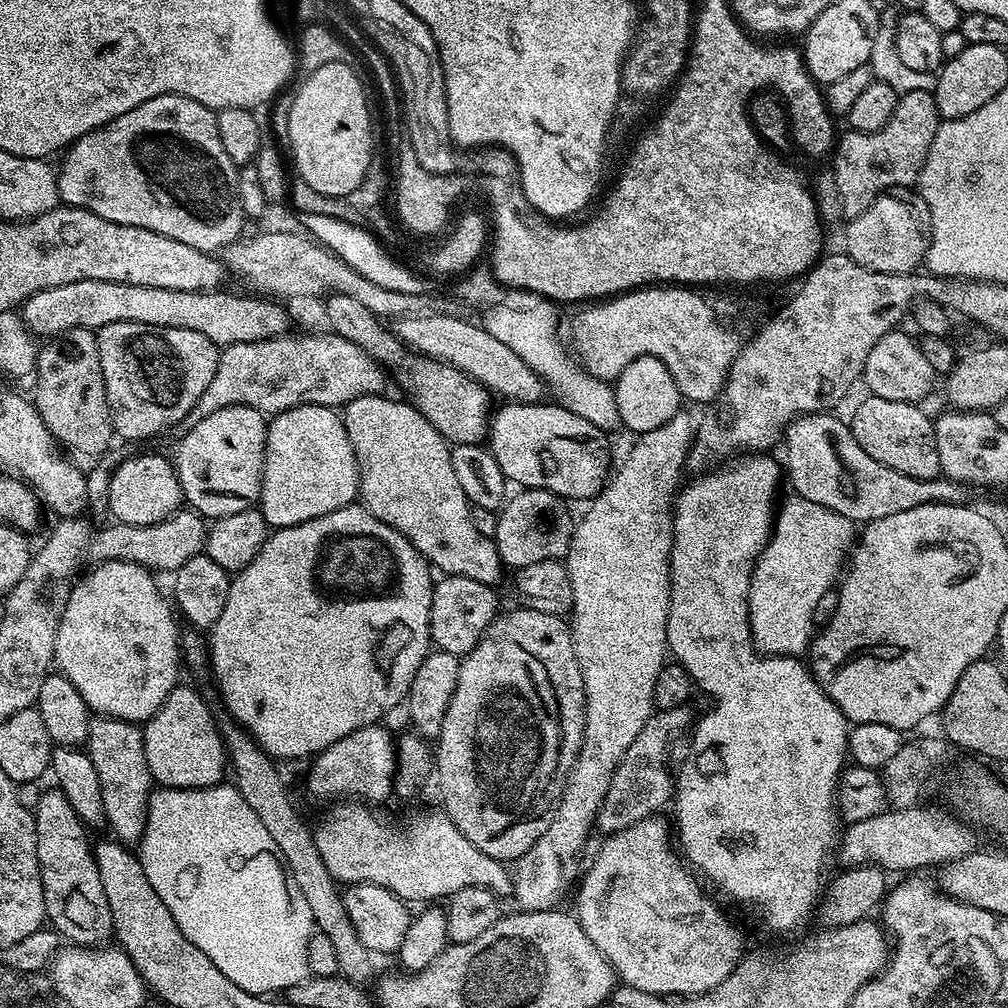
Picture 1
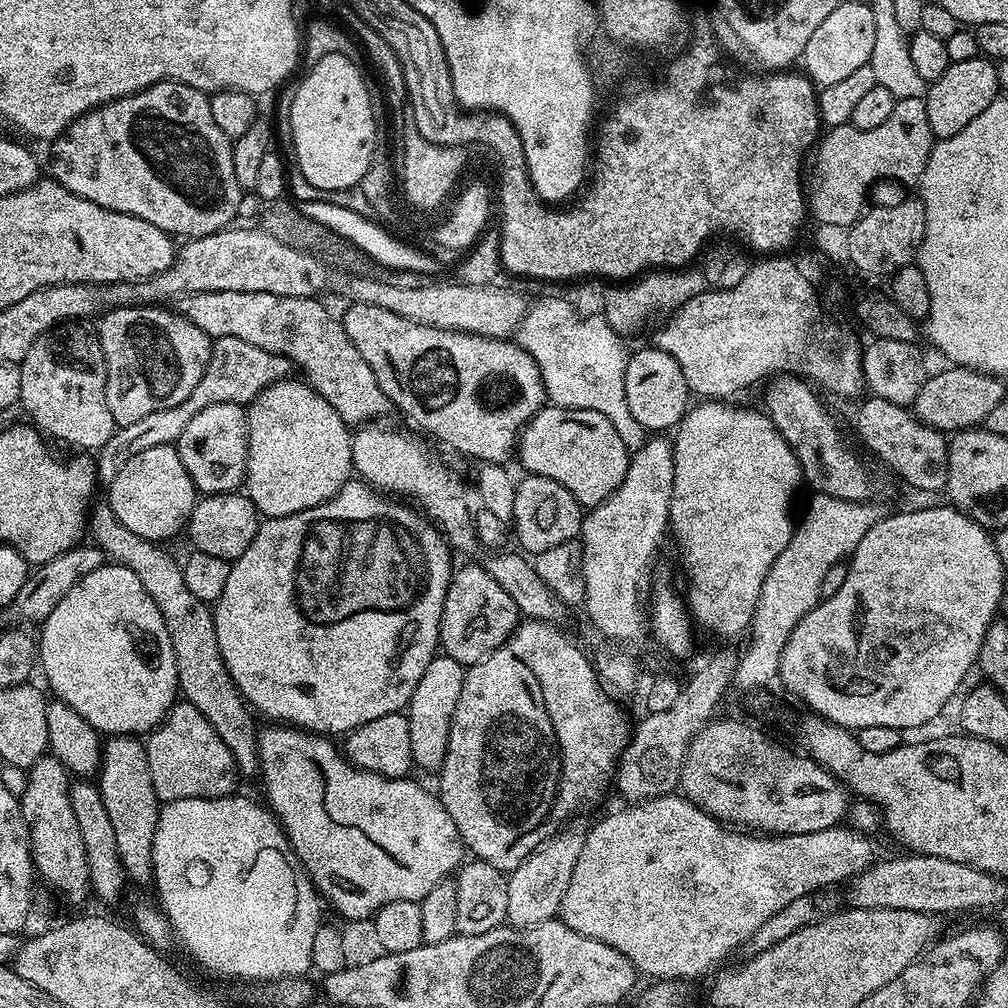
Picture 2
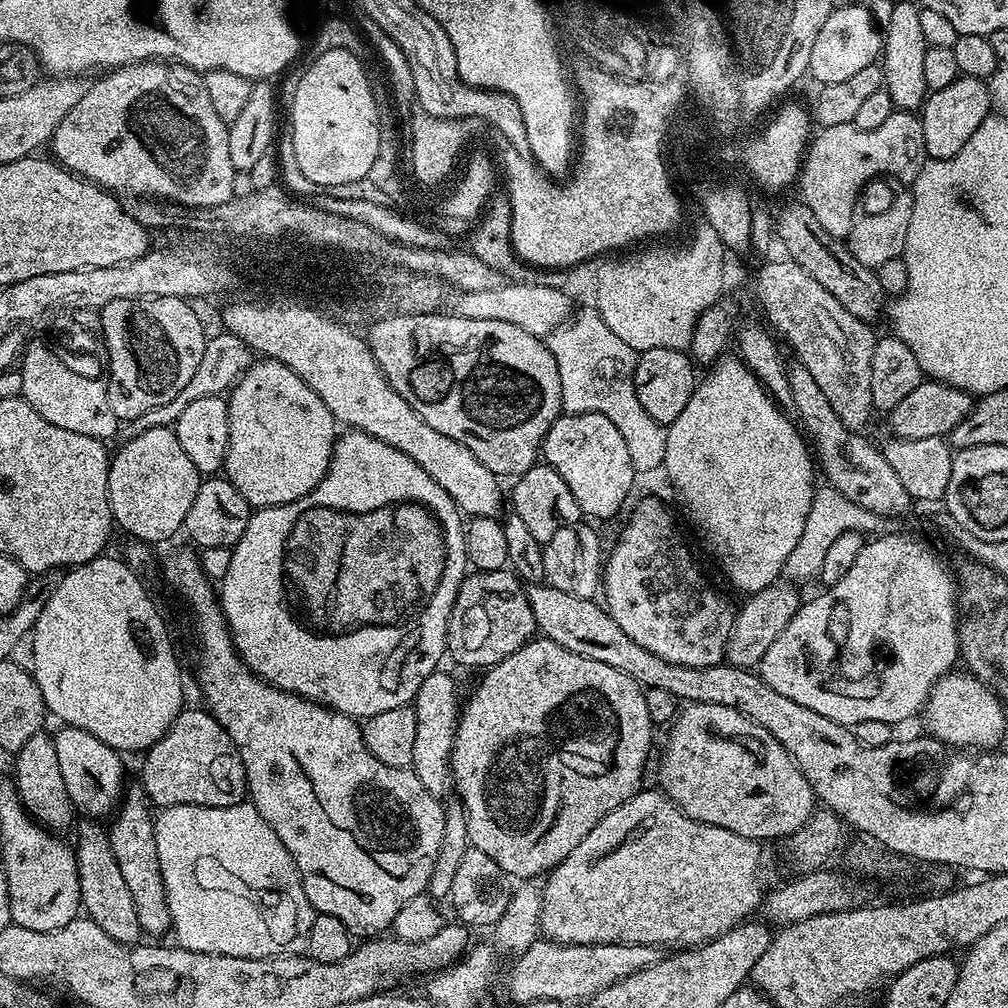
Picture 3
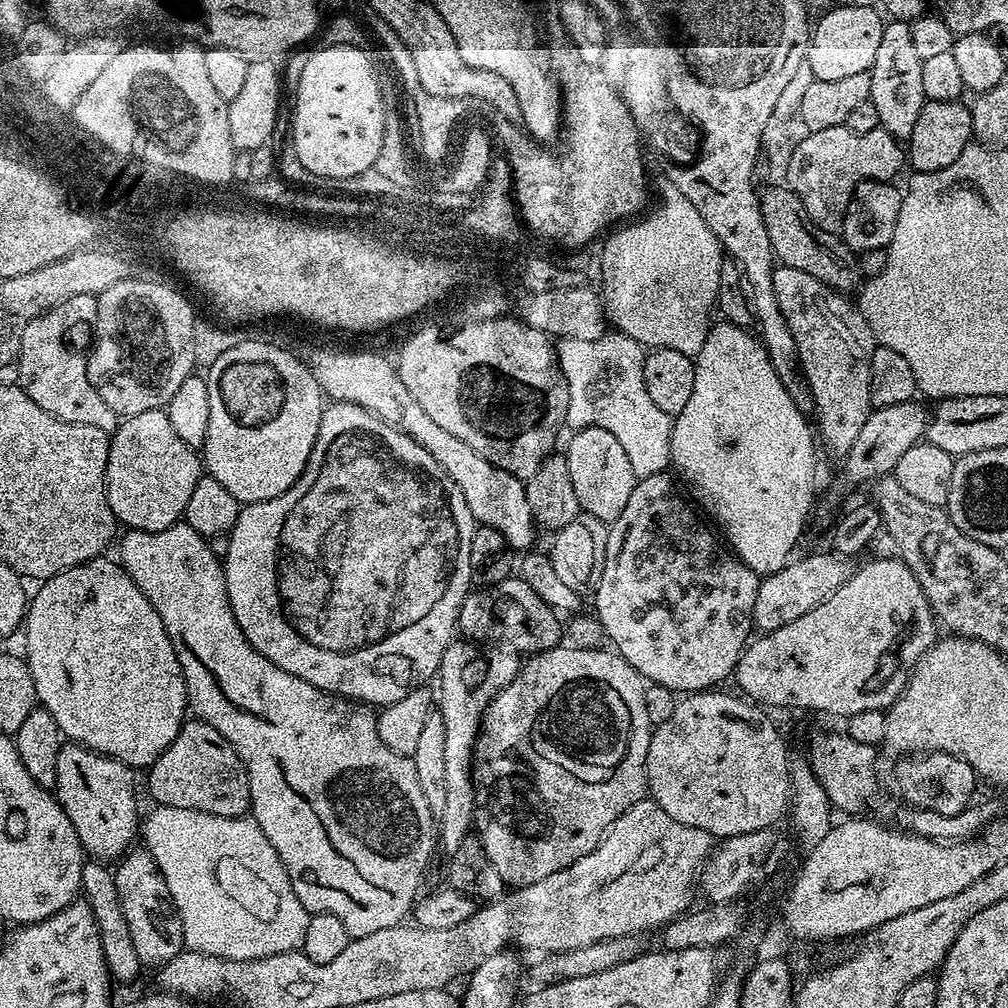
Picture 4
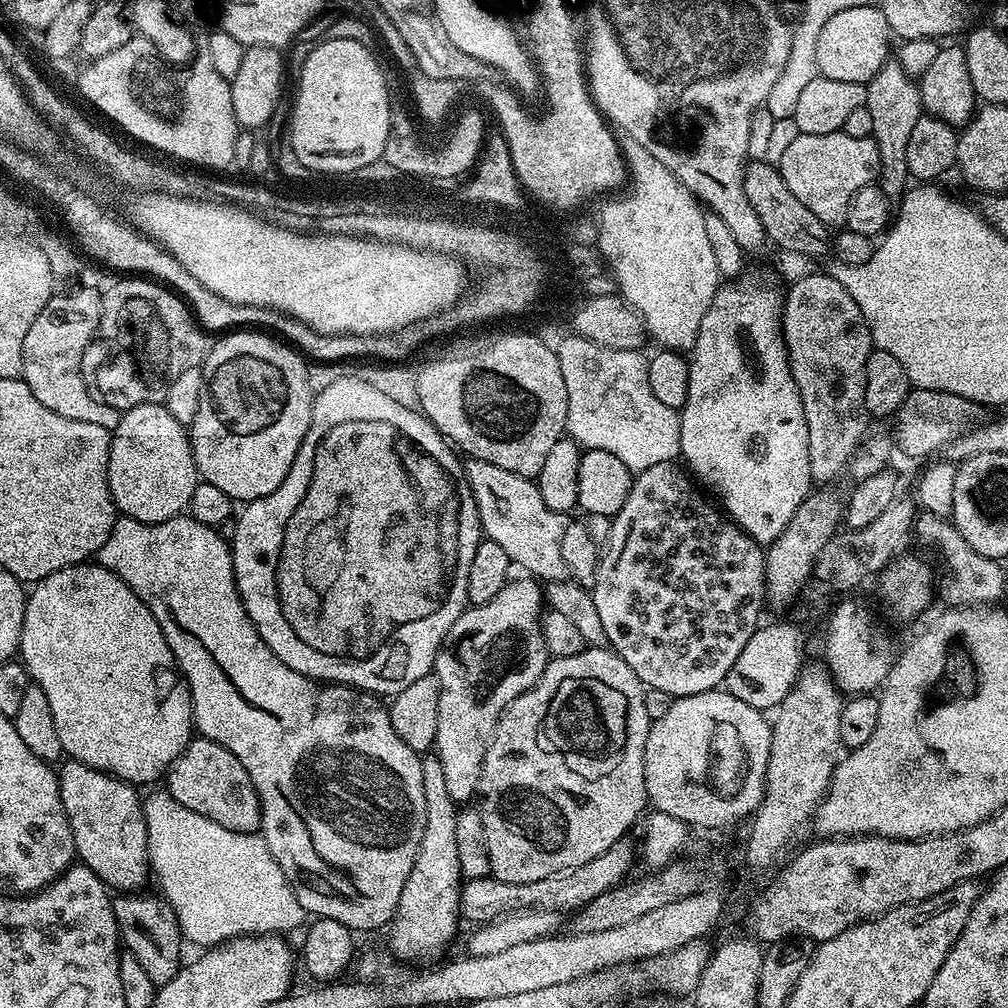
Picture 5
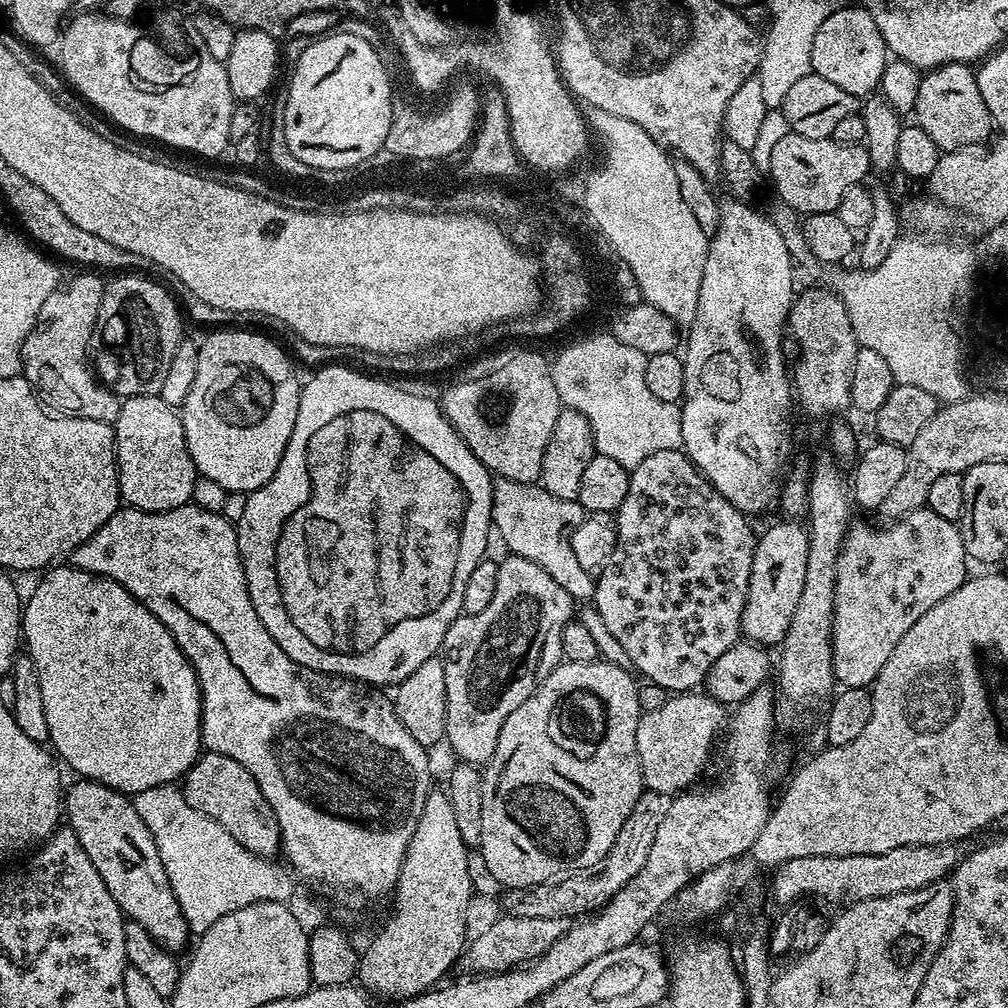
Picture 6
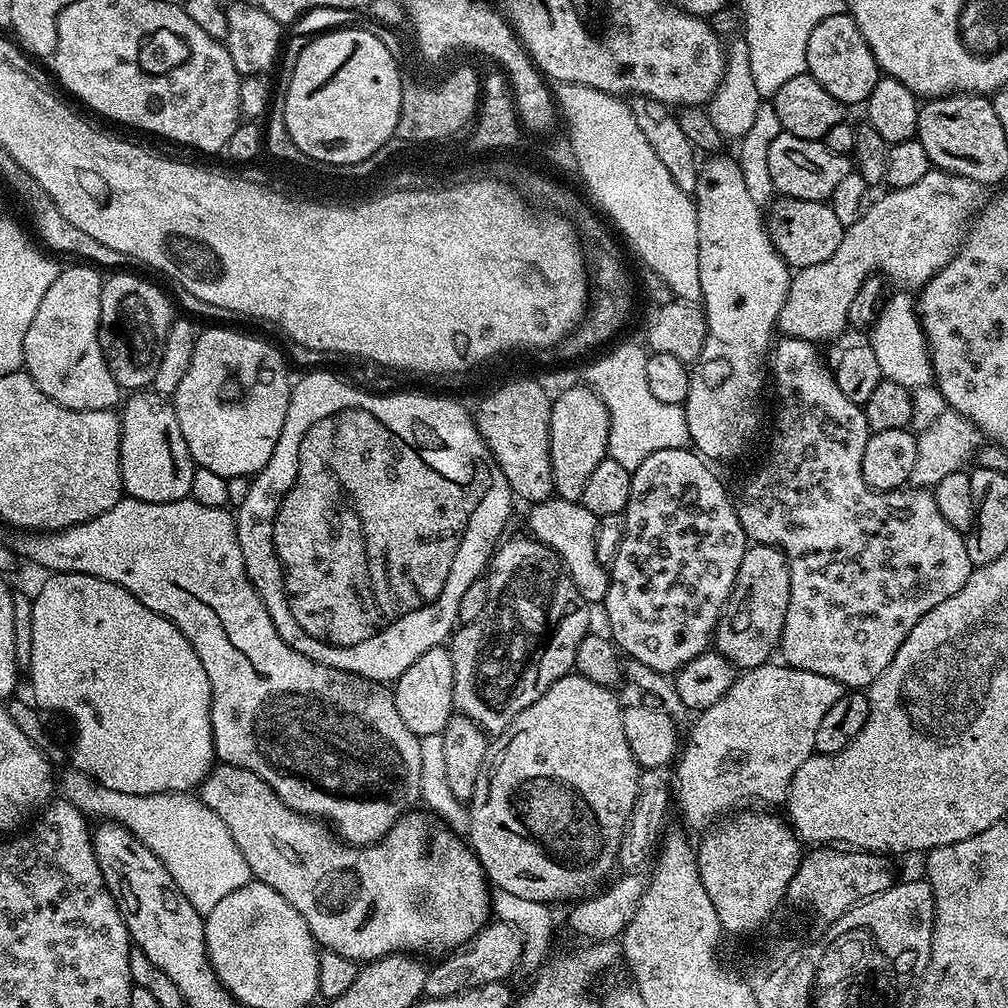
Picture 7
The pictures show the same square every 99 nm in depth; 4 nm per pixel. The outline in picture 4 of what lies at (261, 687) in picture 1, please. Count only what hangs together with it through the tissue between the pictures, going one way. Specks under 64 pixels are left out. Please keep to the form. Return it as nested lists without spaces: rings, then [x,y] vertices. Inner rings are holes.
[[[329,403],[318,426],[318,438],[314,438],[314,450],[310,450],[306,470],[302,470],[298,482],[294,482],[290,490],[278,494],[278,498],[243,505],[238,522],[234,522],[232,531],[228,533],[230,550],[223,556],[222,563],[230,610],[250,646],[254,646],[258,654],[270,658],[274,666],[282,666],[282,670],[302,678],[302,682],[310,682],[310,686],[318,686],[324,692],[334,692],[337,696],[347,696],[349,700],[359,700],[369,706],[393,704],[398,702],[398,698],[406,698],[406,694],[427,685],[428,679],[439,673],[442,654],[453,643],[452,631],[455,633],[458,628],[460,607],[473,587],[470,538],[474,538],[477,527],[470,514],[470,506],[466,506],[466,498],[462,498],[462,490],[458,490],[454,478],[442,470],[430,450],[418,446],[414,438],[362,406]]]

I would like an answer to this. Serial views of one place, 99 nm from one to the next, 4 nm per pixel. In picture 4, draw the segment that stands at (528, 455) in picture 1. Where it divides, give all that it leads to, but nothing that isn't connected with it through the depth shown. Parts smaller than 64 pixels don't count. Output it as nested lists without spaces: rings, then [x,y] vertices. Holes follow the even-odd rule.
[[[582,428],[571,433],[566,455],[570,466],[570,482],[574,482],[574,494],[578,497],[580,511],[588,512],[594,518],[611,522],[622,514],[630,494],[634,494],[637,476],[622,450],[622,442],[614,438],[608,430],[601,428]]]

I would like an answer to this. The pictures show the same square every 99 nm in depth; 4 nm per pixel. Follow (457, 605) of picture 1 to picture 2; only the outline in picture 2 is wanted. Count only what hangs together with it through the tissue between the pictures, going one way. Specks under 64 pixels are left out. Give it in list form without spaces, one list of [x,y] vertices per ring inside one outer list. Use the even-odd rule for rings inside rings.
[[[479,563],[457,567],[446,590],[440,619],[440,643],[443,655],[454,658],[454,662],[471,666],[483,660],[521,623],[522,617],[514,598],[494,582],[494,578]]]

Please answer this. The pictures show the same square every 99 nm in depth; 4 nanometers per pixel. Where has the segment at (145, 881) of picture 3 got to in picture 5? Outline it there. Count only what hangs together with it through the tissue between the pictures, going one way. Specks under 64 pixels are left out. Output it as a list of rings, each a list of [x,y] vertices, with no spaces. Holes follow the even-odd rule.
[[[133,890],[112,896],[114,922],[120,931],[120,943],[146,969],[150,982],[157,986],[170,982],[182,967],[180,960],[180,923],[163,895],[151,896],[148,890]]]

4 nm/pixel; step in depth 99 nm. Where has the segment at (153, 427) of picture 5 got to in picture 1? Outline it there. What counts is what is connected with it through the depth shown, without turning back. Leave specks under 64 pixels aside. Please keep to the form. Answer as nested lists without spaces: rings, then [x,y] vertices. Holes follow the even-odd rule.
[[[129,455],[112,471],[108,511],[121,524],[157,524],[176,515],[183,500],[184,491],[180,488],[176,469],[169,457],[167,460],[164,456]]]

